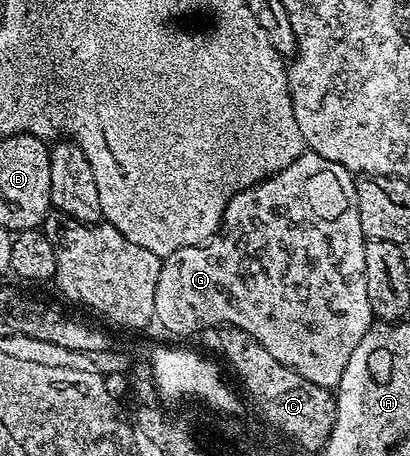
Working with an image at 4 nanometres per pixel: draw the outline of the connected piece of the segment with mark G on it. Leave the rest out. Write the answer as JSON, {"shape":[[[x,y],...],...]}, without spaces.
{"shape":[[[306,151],[281,173],[234,195],[220,232],[211,241],[182,247],[161,260],[154,291],[156,321],[166,332],[180,337],[233,325],[254,335],[278,363],[298,371],[302,379],[335,390],[354,347],[362,343],[362,335],[374,323],[370,291],[366,291],[365,240],[358,217],[356,177],[342,163]]]}

